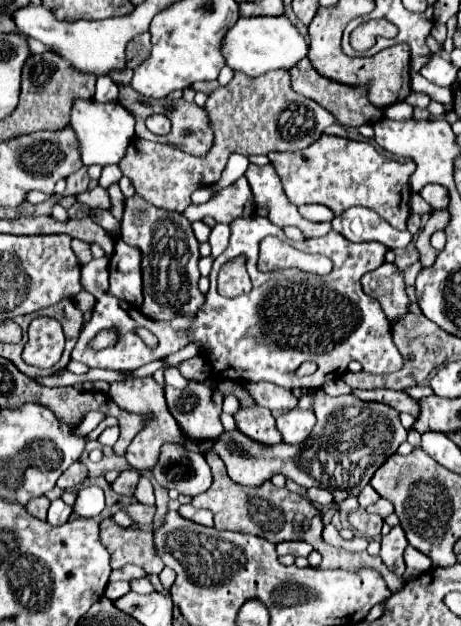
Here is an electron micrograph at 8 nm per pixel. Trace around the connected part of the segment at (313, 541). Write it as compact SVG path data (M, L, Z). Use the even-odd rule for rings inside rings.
M209 452L205 456L207 464L211 466L213 472L213 484L207 492L199 494L193 498L193 506L195 508L207 508L215 514L215 528L219 530L237 530L237 532L247 532L253 536L261 536L265 540L271 542L283 542L283 540L303 540L309 542L321 556L321 568L345 568L345 570L355 570L359 566L373 566L375 570L379 570L389 586L391 592L399 592L405 584L403 578L395 576L379 556L369 556L367 552L347 552L343 548L335 548L325 544L325 540L321 538L321 518L319 518L319 510L315 506L311 506L309 502L305 504L297 504L293 502L289 496L293 496L293 492L289 492L287 488L279 488L281 492L277 492L273 496L273 516L271 516L271 482L265 482L259 488L239 488L239 484L231 482L231 478L225 472L225 464L219 460L219 456L215 456L215 452Z

